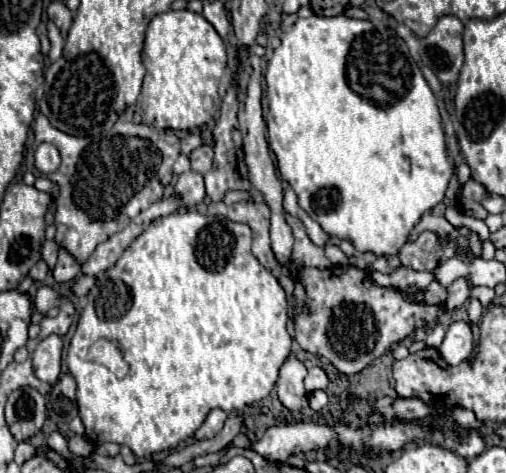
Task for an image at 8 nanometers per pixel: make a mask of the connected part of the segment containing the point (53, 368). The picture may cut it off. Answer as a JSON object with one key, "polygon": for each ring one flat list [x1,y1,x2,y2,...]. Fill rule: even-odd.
{"polygon":[[56,335,42,339,36,351,32,353,34,375,40,381,54,385,60,377,60,361,62,361,62,339]]}

